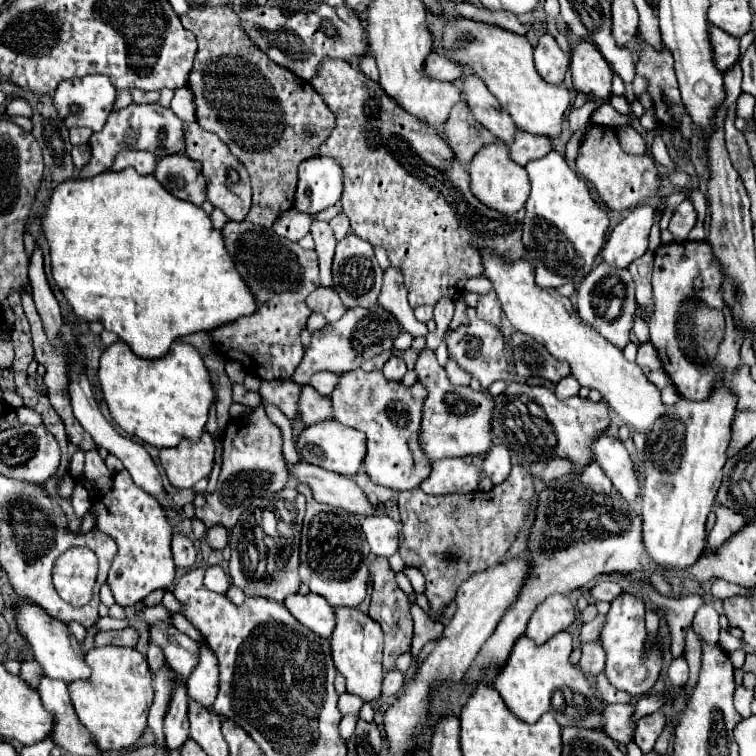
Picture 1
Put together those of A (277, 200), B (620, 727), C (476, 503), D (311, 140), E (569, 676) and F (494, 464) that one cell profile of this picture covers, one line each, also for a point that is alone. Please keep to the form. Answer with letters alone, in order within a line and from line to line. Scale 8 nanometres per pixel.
A D
B
C
E
F

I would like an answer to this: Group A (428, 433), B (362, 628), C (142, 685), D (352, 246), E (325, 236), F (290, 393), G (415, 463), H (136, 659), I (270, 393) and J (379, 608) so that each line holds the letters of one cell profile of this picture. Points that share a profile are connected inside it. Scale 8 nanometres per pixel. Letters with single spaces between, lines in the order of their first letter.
A
B
C H
D
E
F I
G
J

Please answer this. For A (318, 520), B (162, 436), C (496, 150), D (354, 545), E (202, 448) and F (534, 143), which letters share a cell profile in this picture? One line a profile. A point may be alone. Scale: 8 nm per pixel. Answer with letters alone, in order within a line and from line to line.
A D
B
C
E
F

